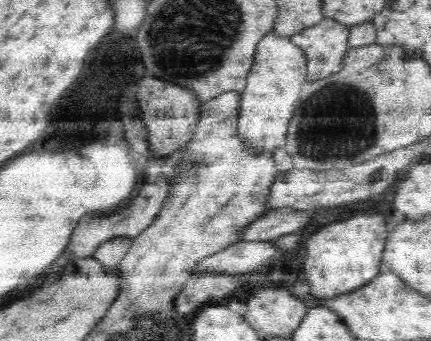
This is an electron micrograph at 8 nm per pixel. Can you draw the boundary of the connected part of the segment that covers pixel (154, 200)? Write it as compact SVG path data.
M142 181L133 190L131 196L127 197L116 209L89 214L87 217L79 219L67 239L66 248L71 249L73 255L77 257L91 257L101 246L101 243L111 237L121 235L134 237L149 224L161 206L165 196L165 188L167 188L167 182L150 184Z

